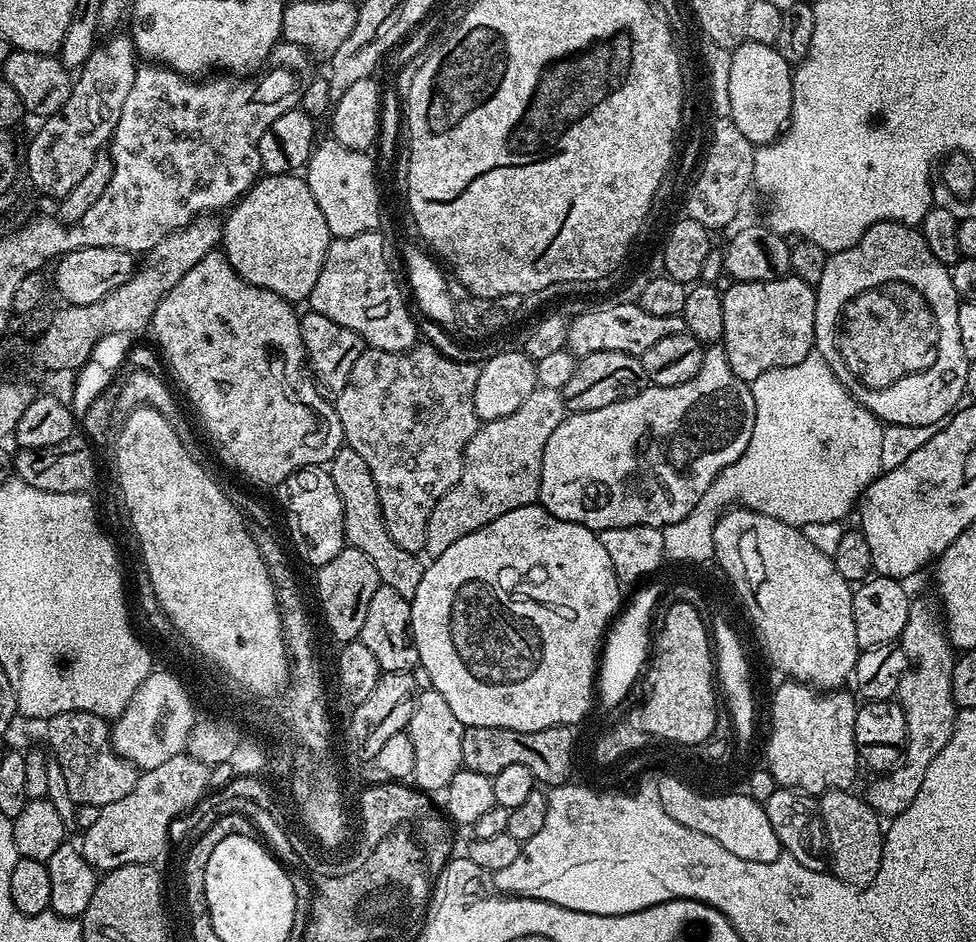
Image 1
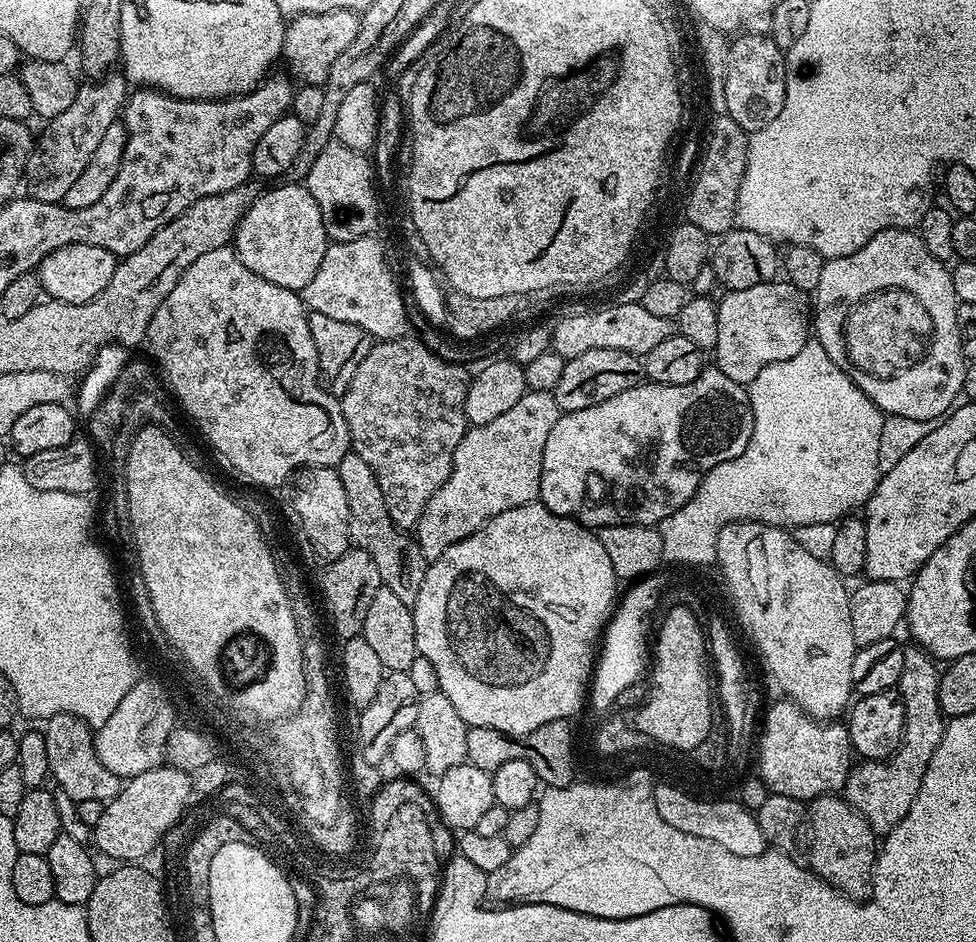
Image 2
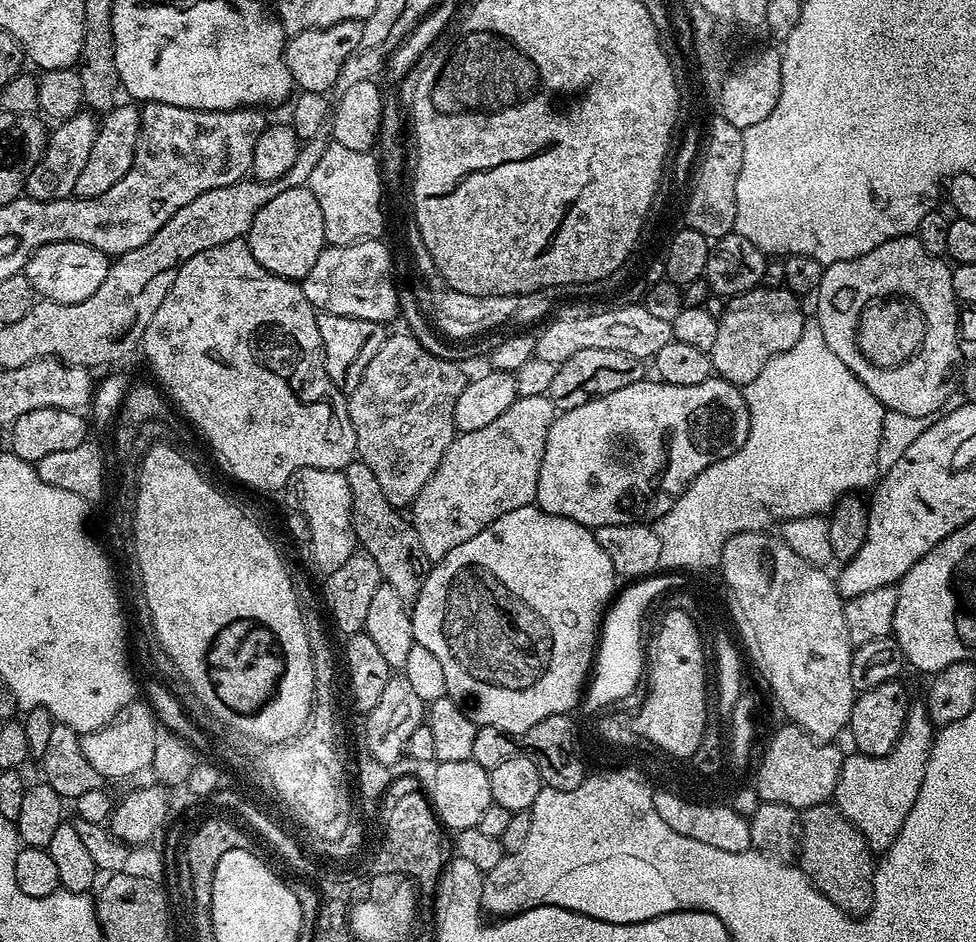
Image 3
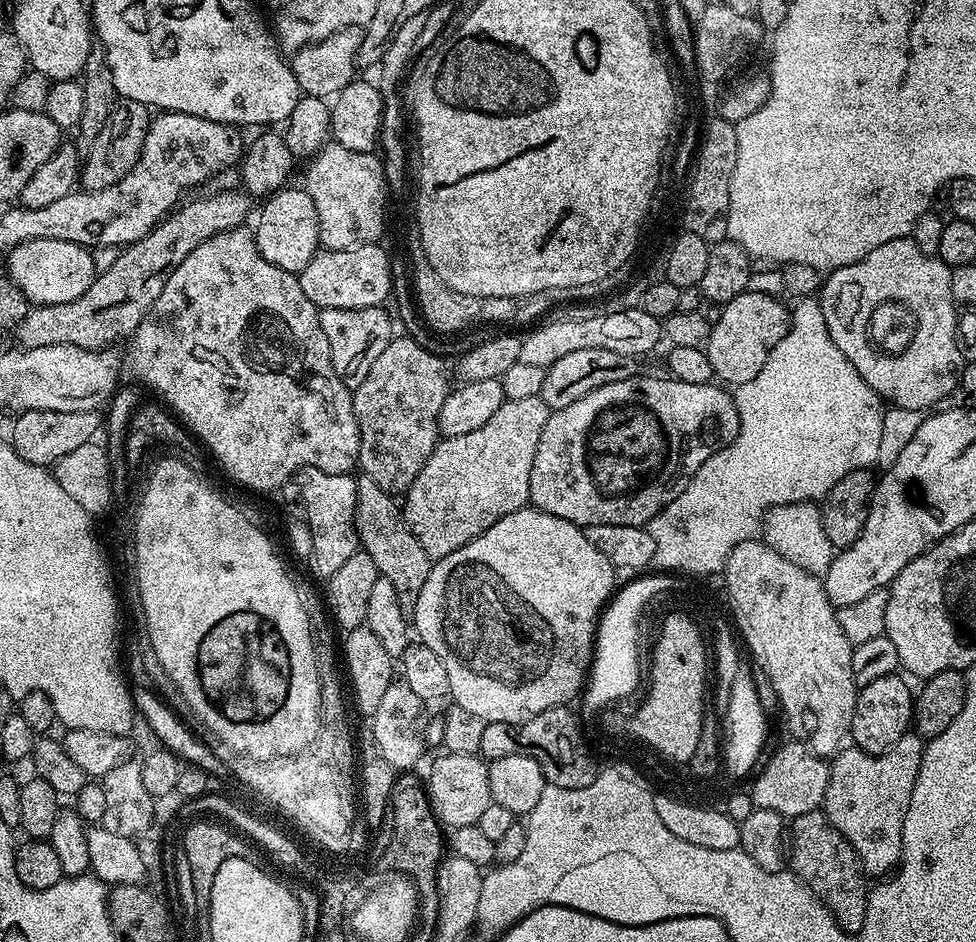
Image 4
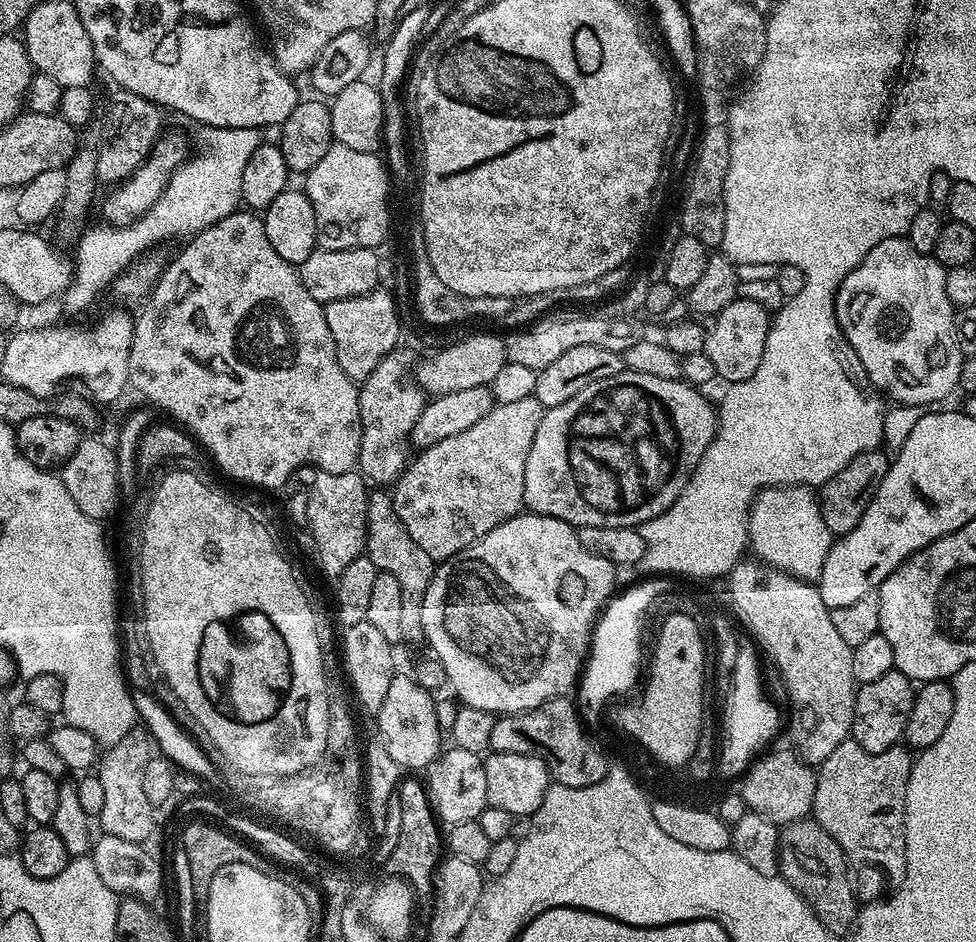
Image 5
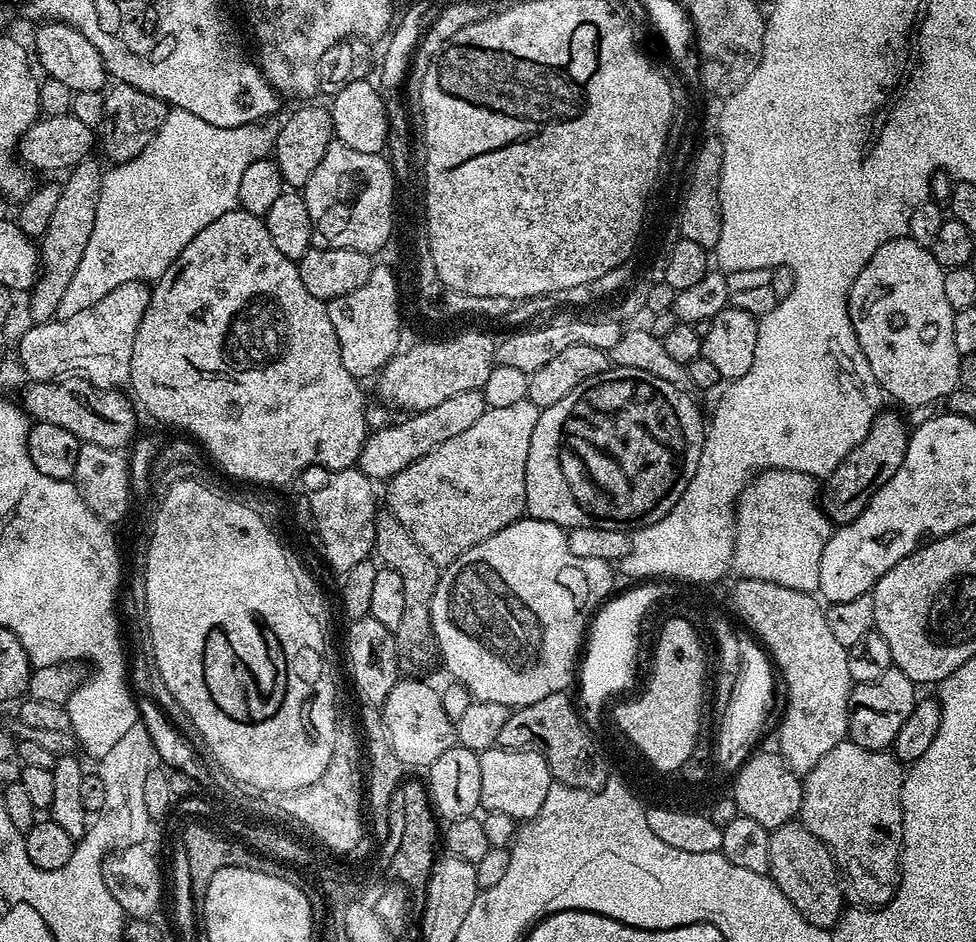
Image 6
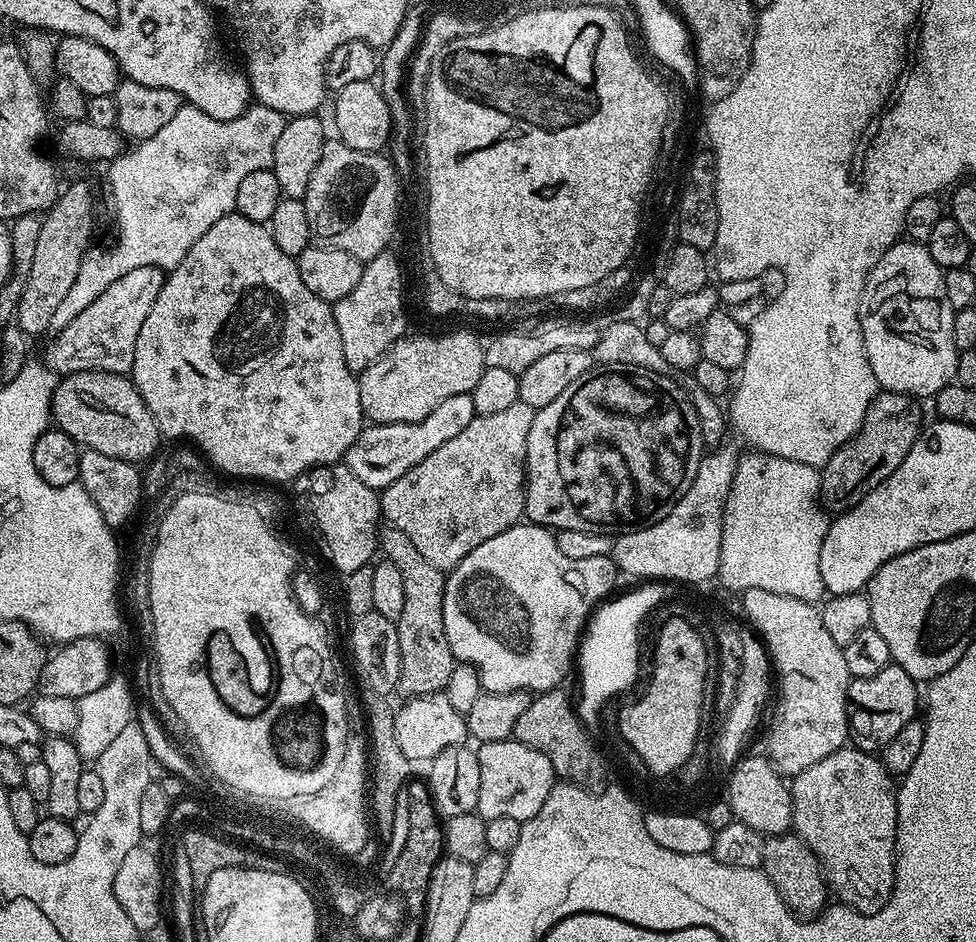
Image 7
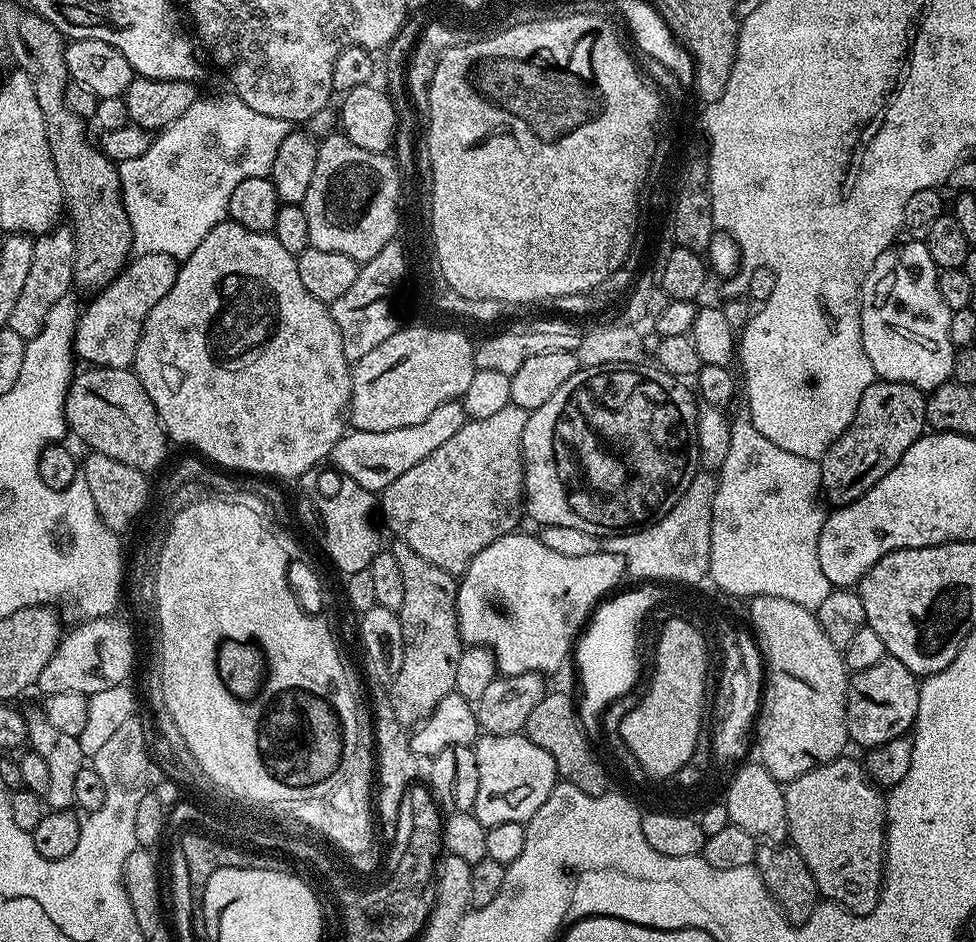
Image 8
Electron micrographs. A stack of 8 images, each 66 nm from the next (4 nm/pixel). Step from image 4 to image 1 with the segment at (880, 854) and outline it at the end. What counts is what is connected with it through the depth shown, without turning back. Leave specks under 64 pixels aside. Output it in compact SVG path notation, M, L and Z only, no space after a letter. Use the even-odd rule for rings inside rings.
M912 600L906 626L898 641L908 659L908 668L904 672L900 687L904 690L912 688L912 705L909 703L904 709L908 739L900 763L892 771L877 775L873 779L876 781L869 786L868 792L866 791L868 805L884 818L902 814L902 810L906 810L906 806L914 802L918 790L922 787L922 778L926 778L926 770L930 770L930 762L934 762L942 746L950 742L956 725L958 709L952 697L950 682L957 653L948 641L941 609L937 601L932 600Z

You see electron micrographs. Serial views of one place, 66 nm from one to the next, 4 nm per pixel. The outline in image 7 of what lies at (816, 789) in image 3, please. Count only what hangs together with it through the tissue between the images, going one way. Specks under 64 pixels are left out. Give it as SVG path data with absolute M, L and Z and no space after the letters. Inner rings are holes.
M748 754L736 762L726 787L730 810L734 810L736 818L750 826L750 830L758 830L766 838L782 836L792 827L792 790L771 760L760 756Z

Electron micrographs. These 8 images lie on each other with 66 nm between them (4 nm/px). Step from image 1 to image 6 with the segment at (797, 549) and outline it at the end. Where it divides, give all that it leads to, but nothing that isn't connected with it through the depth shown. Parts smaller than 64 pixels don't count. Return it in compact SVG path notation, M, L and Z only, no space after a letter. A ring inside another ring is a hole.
M764 580L759 585L740 584L738 607L744 611L746 623L752 623L756 632L762 633L762 642L771 662L784 675L788 687L788 705L784 708L784 721L780 724L780 745L778 751L785 764L797 774L806 774L827 752L834 750L848 736L848 710L852 699L853 682L846 667L848 649L834 638L828 625L828 613L815 595L799 592L782 585L772 585Z

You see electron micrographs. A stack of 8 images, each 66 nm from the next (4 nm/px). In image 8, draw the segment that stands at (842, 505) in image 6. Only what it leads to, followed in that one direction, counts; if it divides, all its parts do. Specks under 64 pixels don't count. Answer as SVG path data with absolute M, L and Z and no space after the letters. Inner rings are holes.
M877 379L866 386L866 394L862 394L850 426L824 451L819 461L823 499L829 505L839 506L866 494L910 450L912 443L925 435L927 405L925 393L909 384Z

